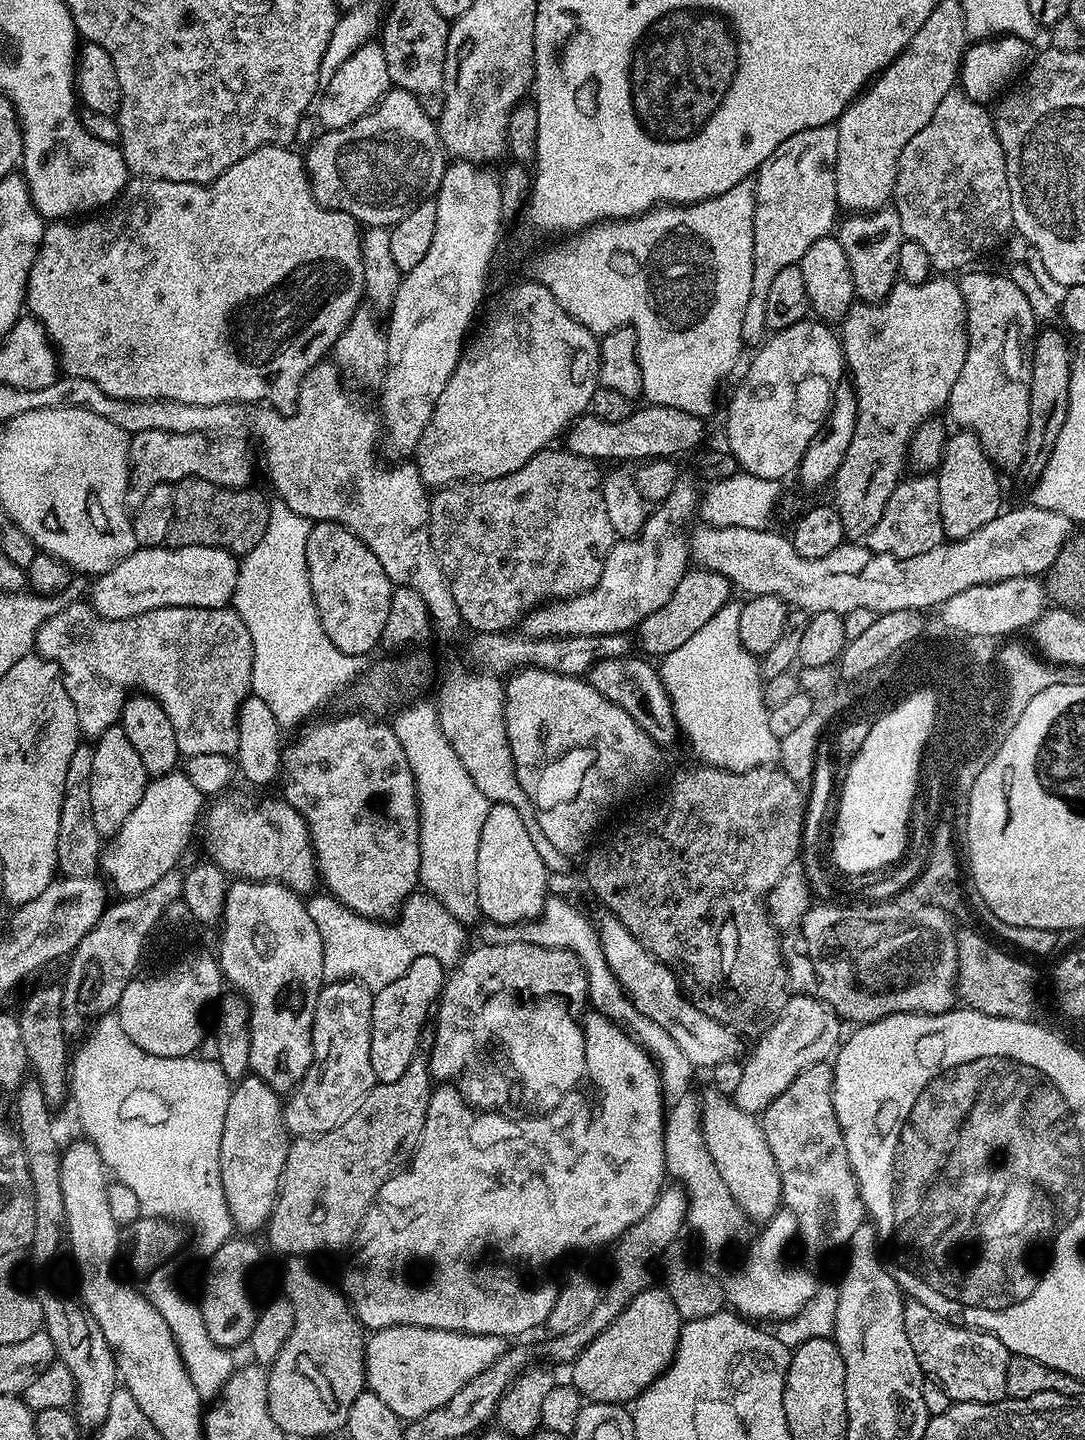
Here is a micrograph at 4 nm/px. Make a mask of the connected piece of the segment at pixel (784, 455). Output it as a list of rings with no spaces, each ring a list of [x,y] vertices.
[[[806,318],[794,326],[786,326],[786,330],[772,332],[755,349],[756,357],[749,362],[740,385],[728,400],[728,417],[724,420],[724,432],[728,435],[727,451],[732,453],[743,471],[758,478],[783,481],[784,476],[791,472],[793,475],[799,469],[806,446],[810,446],[810,438],[814,438],[824,425],[836,388],[846,376],[842,341],[835,331],[828,328],[831,327],[827,323]]]

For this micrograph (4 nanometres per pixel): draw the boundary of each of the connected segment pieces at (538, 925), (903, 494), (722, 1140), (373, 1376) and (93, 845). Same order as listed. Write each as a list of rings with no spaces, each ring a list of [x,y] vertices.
[[[549,897],[545,901],[542,915],[533,920],[523,920],[522,923],[498,924],[492,920],[481,921],[475,931],[480,944],[488,946],[532,944],[541,945],[544,948],[565,949],[573,952],[579,959],[581,969],[588,980],[586,998],[595,1011],[602,1013],[611,1020],[625,1022],[634,1016],[632,1001],[625,996],[623,988],[613,972],[605,962],[605,954],[602,952],[601,940],[597,929],[591,922],[570,903]]]
[[[912,474],[909,477],[909,480],[908,477],[901,479],[896,485],[894,494],[890,494],[890,502],[886,502],[886,510],[882,510],[882,518],[878,518],[878,526],[870,530],[866,546],[871,552],[890,554],[894,558],[905,560],[926,554],[926,550],[934,550],[934,546],[945,543],[942,506],[938,502],[935,475]]]
[[[708,1090],[699,1106],[706,1150],[710,1150],[710,1158],[718,1174],[722,1174],[722,1182],[726,1182],[730,1194],[734,1194],[734,1202],[738,1202],[749,1221],[771,1220],[782,1208],[782,1182],[774,1154],[770,1154],[770,1146],[766,1146],[761,1121],[753,1113],[743,1112],[729,1097],[715,1090]]]
[[[409,1324],[377,1328],[367,1337],[364,1350],[366,1384],[374,1395],[390,1406],[390,1410],[394,1410],[394,1414],[400,1416],[401,1421],[417,1420],[432,1410],[438,1410],[440,1406],[446,1406],[446,1402],[450,1402],[450,1398],[454,1398],[454,1394],[458,1394],[458,1390],[462,1390],[470,1378],[478,1378],[478,1374],[489,1368],[505,1350],[506,1340],[502,1336],[479,1336]]]
[[[82,742],[70,754],[70,766],[66,770],[66,786],[62,798],[62,814],[58,818],[57,869],[63,875],[82,878],[93,875],[100,868],[102,838],[94,826],[94,810],[90,806],[90,774],[94,774],[94,747]]]

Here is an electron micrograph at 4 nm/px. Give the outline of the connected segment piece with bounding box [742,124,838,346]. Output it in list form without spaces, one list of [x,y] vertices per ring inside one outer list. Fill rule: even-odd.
[[[830,124],[814,126],[786,138],[786,142],[782,142],[782,146],[778,146],[755,173],[754,274],[750,302],[746,302],[746,314],[742,317],[745,345],[759,345],[769,331],[766,326],[766,293],[770,290],[770,282],[774,282],[774,274],[786,270],[791,264],[799,265],[802,254],[806,254],[818,238],[829,235],[837,223],[834,171],[837,154],[836,127]]]

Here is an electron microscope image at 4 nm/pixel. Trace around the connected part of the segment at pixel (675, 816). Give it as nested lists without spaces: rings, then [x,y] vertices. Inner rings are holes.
[[[696,766],[700,768],[684,768],[672,776],[668,784],[668,793],[657,808],[649,810],[645,816],[624,824],[601,848],[591,849],[592,857],[584,868],[584,876],[592,887],[592,892],[605,904],[607,911],[619,918],[622,926],[630,930],[630,934],[649,952],[655,960],[660,960],[676,975],[685,996],[692,1005],[711,1020],[726,1025],[741,1037],[759,1038],[774,1026],[774,1022],[782,1014],[790,995],[788,983],[788,967],[784,964],[782,955],[782,936],[768,928],[760,903],[760,895],[764,888],[772,884],[780,874],[783,865],[792,858],[796,843],[803,841],[806,836],[804,829],[805,793],[780,769],[779,766],[765,766],[746,770],[745,772],[728,772],[725,768],[711,766]]]

